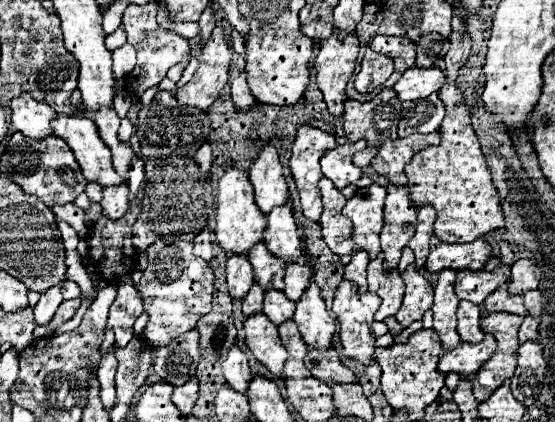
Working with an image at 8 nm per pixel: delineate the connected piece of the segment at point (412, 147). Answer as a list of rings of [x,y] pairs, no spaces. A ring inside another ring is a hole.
[[[438,133],[430,135],[408,135],[404,139],[392,139],[380,147],[380,153],[372,159],[372,167],[378,175],[384,175],[392,185],[406,185],[404,165],[412,159],[412,155],[428,145],[440,143]]]

